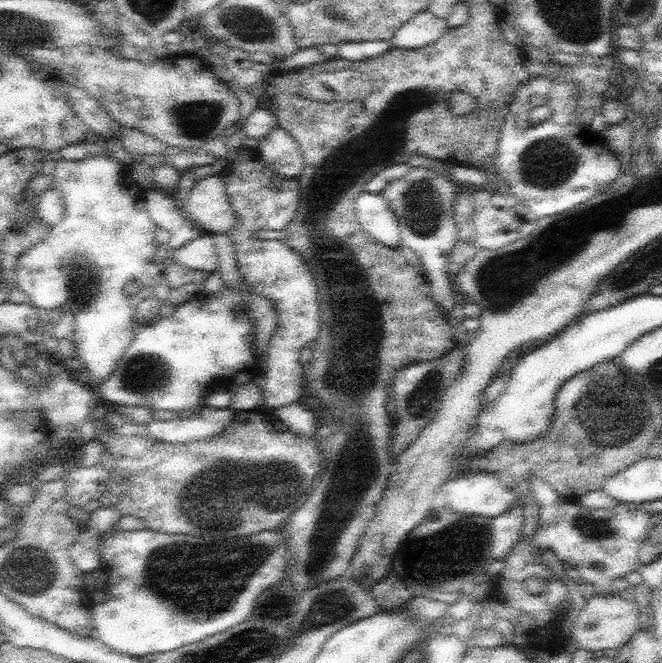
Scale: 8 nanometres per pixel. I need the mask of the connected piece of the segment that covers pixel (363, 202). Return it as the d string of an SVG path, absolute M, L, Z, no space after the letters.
M362 192L355 201L357 220L364 231L389 248L401 245L399 223L381 193Z

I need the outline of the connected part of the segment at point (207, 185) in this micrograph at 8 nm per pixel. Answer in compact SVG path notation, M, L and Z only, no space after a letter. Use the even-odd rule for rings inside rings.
M211 175L194 183L187 200L180 204L183 213L207 234L226 234L236 227L236 212L230 205L224 179Z

